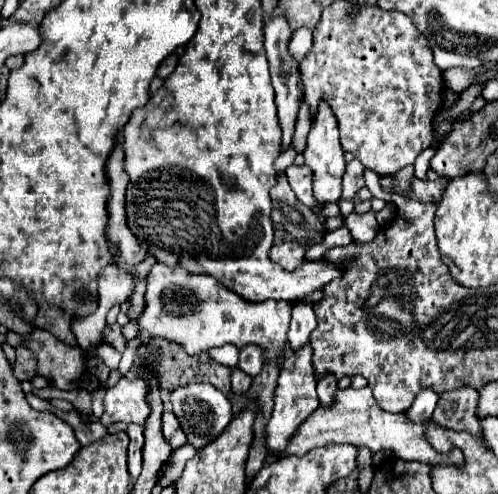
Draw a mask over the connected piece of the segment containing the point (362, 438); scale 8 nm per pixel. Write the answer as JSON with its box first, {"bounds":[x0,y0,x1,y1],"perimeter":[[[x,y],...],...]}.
{"bounds":[282,389,464,465],"perimeter":[[[338,389],[336,399],[330,407],[318,407],[296,431],[296,435],[290,439],[286,451],[282,455],[306,455],[310,449],[324,447],[328,443],[350,443],[350,445],[364,445],[370,451],[390,451],[394,457],[404,461],[420,461],[428,465],[460,465],[464,463],[464,457],[458,449],[454,449],[448,455],[440,455],[432,449],[432,445],[424,437],[424,423],[410,423],[404,419],[404,413],[386,413],[378,407],[378,403],[372,397],[372,389]]]}

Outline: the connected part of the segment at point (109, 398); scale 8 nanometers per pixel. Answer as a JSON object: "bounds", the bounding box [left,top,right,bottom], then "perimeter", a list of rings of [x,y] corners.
{"bounds":[100,379,150,427],"perimeter":[[[120,379],[114,387],[106,389],[104,413],[100,423],[104,427],[112,423],[146,423],[150,405],[146,401],[148,385],[144,379]]]}

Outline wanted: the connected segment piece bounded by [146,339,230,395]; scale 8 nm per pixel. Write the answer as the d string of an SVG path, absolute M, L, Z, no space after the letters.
M152 339L146 347L160 351L160 363L156 367L156 379L164 393L174 391L178 385L198 381L198 377L212 383L218 391L228 395L230 391L230 369L212 361L204 355L188 355L178 343L168 343L168 339Z

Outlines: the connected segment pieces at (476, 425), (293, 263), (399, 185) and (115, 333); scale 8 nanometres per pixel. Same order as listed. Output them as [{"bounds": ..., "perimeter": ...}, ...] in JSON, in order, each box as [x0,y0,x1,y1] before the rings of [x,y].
[{"bounds":[432,387,482,435],"perimeter":[[[460,387],[442,393],[432,413],[432,421],[448,429],[480,435],[482,433],[480,421],[474,415],[476,403],[478,403],[478,391],[472,387]]]},{"bounds":[270,241,304,271],"perimeter":[[[298,241],[290,243],[280,243],[270,249],[270,259],[278,263],[284,271],[294,271],[302,265],[304,261],[304,247]]]},{"bounds":[396,165,414,195],"perimeter":[[[414,165],[400,169],[400,173],[396,173],[396,193],[400,193],[400,195],[402,195],[402,191],[406,193],[412,179],[414,179]]]},{"bounds":[102,323,126,353],"perimeter":[[[118,323],[105,327],[102,334],[102,343],[108,343],[108,345],[116,347],[120,353],[126,349],[126,339],[122,337],[121,326]]]}]

